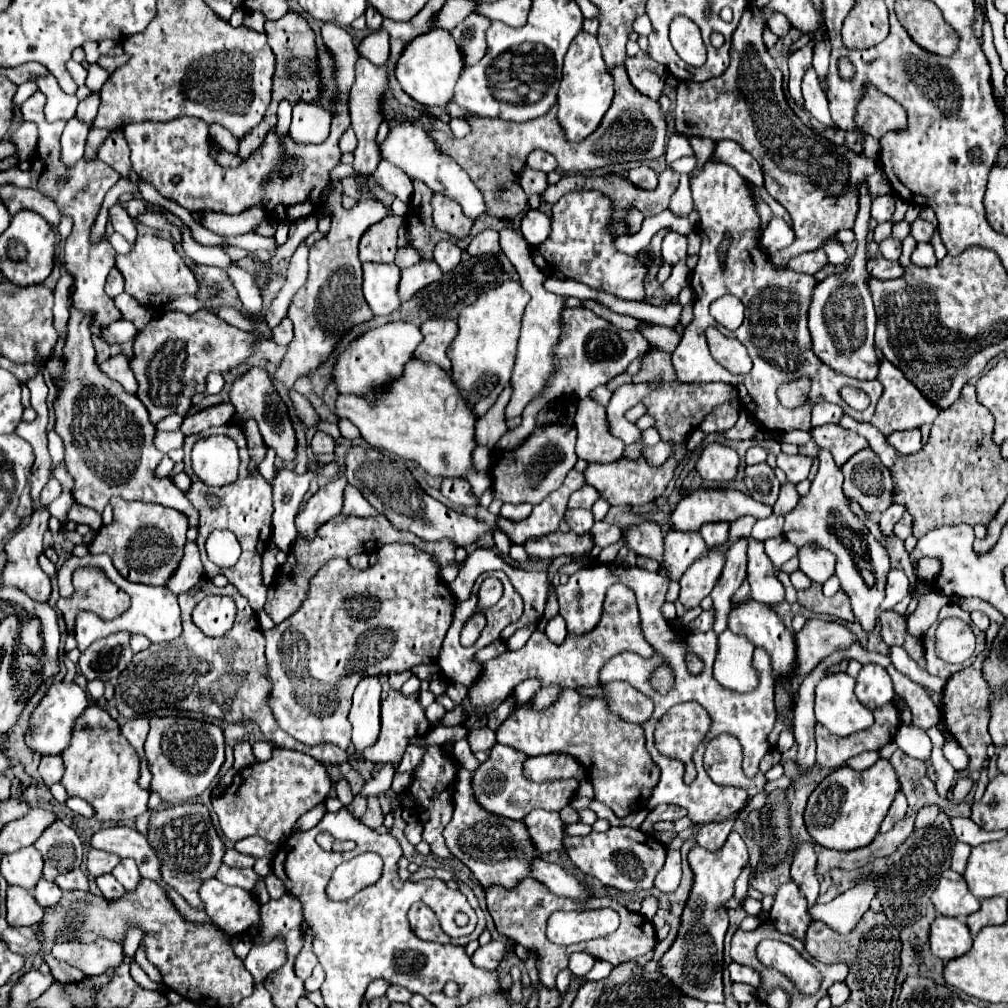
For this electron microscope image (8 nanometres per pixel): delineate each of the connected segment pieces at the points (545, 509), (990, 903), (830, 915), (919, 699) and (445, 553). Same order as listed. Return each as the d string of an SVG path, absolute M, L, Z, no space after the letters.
M571 471L567 473L563 485L549 493L541 503L537 503L531 511L531 515L523 521L509 521L505 517L499 515L497 519L497 529L503 531L511 543L523 545L531 539L539 539L545 537L549 533L555 533L559 529L559 521L563 519L563 513L567 509L567 499L569 495L579 489L579 485L585 485L585 477L579 471Z
M991 897L981 901L981 909L967 917L967 927L973 935L979 933L985 925L999 925L1007 921L1007 899L1005 897Z
M865 881L841 893L827 905L809 907L809 913L813 919L825 921L833 931L845 935L851 933L851 929L855 929L859 919L869 909L873 897L875 897L875 887L871 885L871 881Z
M891 665L887 671L889 671L891 679L893 679L895 691L897 691L897 693L907 701L907 705L911 707L913 725L917 725L917 727L921 727L923 730L929 729L931 725L937 725L941 717L939 717L939 709L937 709L935 703L931 701L929 693L927 693L921 685L913 683L913 681L909 681L905 675L897 673L897 669L895 669L893 665Z
M337 515L331 521L319 525L317 535L313 537L313 541L307 541L305 537L297 537L287 561L279 567L277 571L277 579L275 583L269 587L267 591L267 603L265 603L265 611L275 619L275 623L281 623L287 619L287 615L291 615L295 611L295 607L301 605L301 599L307 591L307 581L311 577L311 573L315 573L315 569L319 569L319 565L325 565L329 559L341 555L343 559L349 559L355 553L373 553L375 547L381 545L381 539L385 541L385 535L391 535L391 543L399 541L399 543L413 543L423 551L435 553L441 561L441 567L445 567L447 563L451 563L455 559L455 543L449 539L441 539L441 541L423 541L413 533L405 533L399 529L393 529L393 525L383 517L345 517L345 515Z

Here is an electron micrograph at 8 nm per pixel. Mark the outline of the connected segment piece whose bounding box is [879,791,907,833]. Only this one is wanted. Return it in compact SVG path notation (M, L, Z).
M899 791L899 795L897 795L897 799L895 799L895 803L891 805L891 809L889 809L889 813L887 813L887 817L883 819L883 823L881 823L881 833L887 833L897 821L901 821L903 817L905 817L905 813L907 813L907 799L905 799L905 795Z

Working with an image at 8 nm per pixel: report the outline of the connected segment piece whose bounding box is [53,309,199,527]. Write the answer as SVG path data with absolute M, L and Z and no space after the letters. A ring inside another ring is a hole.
M71 309L69 341L61 355L61 373L55 379L55 387L59 389L53 401L55 433L65 443L65 467L73 477L73 499L99 513L103 513L115 495L127 501L157 503L181 511L187 515L189 527L197 527L199 513L183 497L183 491L179 491L169 477L153 477L153 469L163 459L163 453L153 443L155 425L151 425L145 405L99 369L89 325L91 317Z

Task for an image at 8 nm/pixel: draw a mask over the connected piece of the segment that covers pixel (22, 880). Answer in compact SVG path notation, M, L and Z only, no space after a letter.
M23 847L1 859L1 873L9 885L33 889L41 879L43 859L35 847Z

